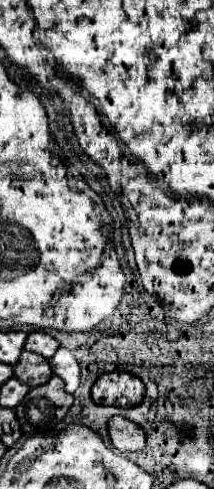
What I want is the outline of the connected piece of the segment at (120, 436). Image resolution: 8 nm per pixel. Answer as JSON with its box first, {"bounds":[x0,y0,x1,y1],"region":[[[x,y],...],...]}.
{"bounds":[108,416,146,452],"region":[[[112,416],[108,422],[110,440],[120,452],[136,452],[146,446],[146,434],[144,430],[122,416]]]}

